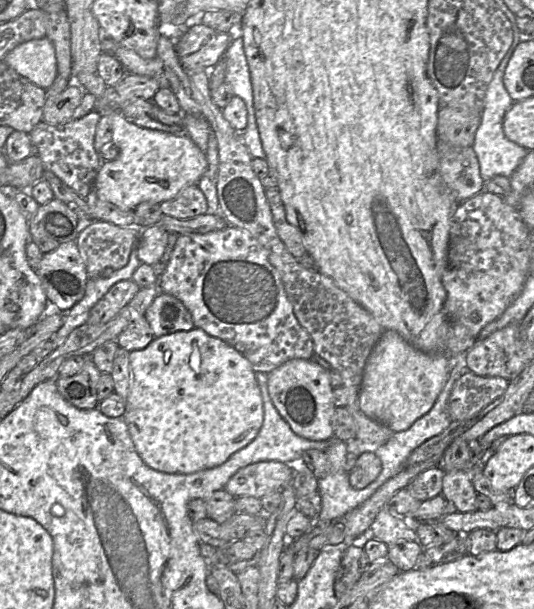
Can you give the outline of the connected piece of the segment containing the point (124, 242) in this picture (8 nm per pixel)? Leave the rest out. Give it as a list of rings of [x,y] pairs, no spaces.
[[[92,221],[76,239],[86,266],[87,276],[95,278],[107,268],[119,270],[129,261],[140,237],[140,228],[118,226],[105,221]]]

